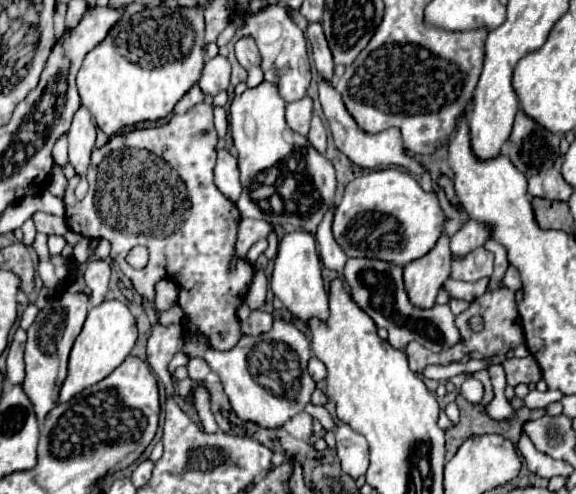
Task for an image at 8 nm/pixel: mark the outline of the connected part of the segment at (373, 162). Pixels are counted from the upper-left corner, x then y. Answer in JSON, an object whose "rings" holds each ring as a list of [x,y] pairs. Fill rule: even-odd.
{"rings":[[[319,79],[319,101],[321,101],[323,113],[325,113],[327,121],[329,121],[329,129],[331,129],[331,135],[333,135],[333,141],[335,141],[337,149],[343,155],[347,155],[351,159],[351,163],[355,163],[359,167],[369,167],[369,169],[387,167],[387,165],[401,165],[401,167],[405,167],[405,169],[409,169],[411,173],[417,173],[417,175],[421,175],[425,171],[425,167],[421,167],[415,159],[405,155],[405,149],[401,147],[401,135],[399,135],[397,129],[381,131],[377,135],[369,135],[369,133],[361,131],[357,127],[355,119],[345,109],[345,105],[341,101],[341,95],[337,93],[335,85],[331,81],[327,81],[327,79]]]}

